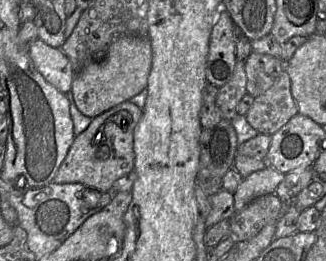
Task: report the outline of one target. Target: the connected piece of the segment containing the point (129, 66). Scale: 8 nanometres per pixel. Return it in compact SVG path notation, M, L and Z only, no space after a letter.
M123 36L109 48L106 57L75 73L71 93L79 111L94 118L146 90L152 67L152 47L148 37Z

